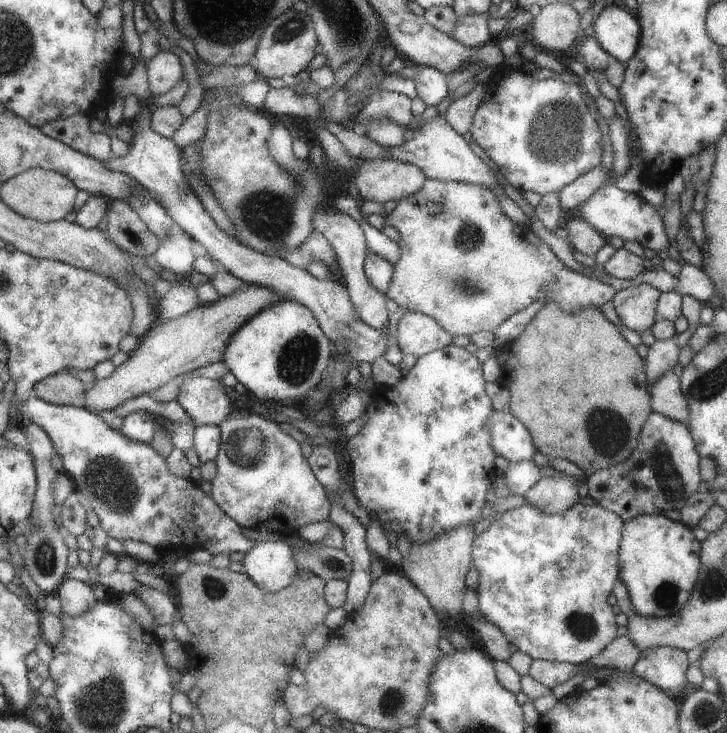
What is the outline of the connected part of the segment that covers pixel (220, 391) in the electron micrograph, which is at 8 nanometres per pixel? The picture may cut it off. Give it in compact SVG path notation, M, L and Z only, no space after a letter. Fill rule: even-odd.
M210 377L188 379L180 389L177 400L199 427L221 425L232 415L238 414L224 384Z

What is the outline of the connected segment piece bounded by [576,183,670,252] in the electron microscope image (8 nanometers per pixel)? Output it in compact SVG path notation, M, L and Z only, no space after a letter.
M606 183L593 192L582 204L576 207L580 219L585 220L598 232L610 240L612 236L620 236L624 241L634 240L643 248L651 248L656 252L670 246L664 231L663 214L649 205L638 193L621 190L616 185Z

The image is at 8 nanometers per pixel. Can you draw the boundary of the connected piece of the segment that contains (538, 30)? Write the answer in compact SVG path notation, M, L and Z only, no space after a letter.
M571 2L554 3L541 8L530 24L533 43L548 54L571 50L580 30L580 13Z

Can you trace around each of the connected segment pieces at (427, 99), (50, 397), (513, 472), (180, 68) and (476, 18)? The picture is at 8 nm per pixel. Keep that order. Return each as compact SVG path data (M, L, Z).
M417 65L418 73L413 77L418 98L427 106L436 106L449 93L448 76L440 69L430 65Z
M62 371L43 380L36 388L38 398L57 405L74 404L82 394L87 394L91 385L86 386L78 376L70 371Z
M510 461L506 472L500 473L500 475L504 476L504 480L506 480L506 484L512 494L525 496L528 490L543 477L544 472L542 472L542 468L532 461Z
M159 52L151 59L147 74L149 75L150 89L154 95L166 94L174 90L184 81L184 60L176 52Z
M487 13L458 17L455 27L448 36L467 47L479 47L490 42L492 34L488 29Z

